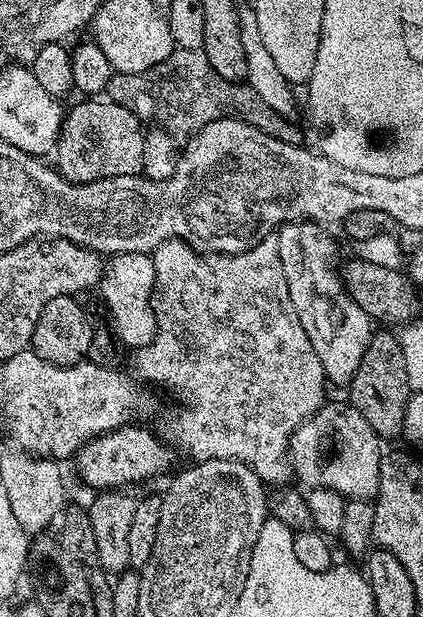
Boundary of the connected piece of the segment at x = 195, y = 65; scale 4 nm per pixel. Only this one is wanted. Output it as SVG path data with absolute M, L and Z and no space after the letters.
M175 48L164 63L156 63L156 67L148 71L111 72L105 96L120 103L120 107L128 107L128 111L140 119L151 117L155 126L172 135L179 143L196 136L204 127L208 127L208 123L221 117L238 117L276 139L284 139L284 143L302 145L304 141L301 131L293 125L294 121L268 107L250 85L216 75L216 71L212 71L212 63L208 63L201 49Z

